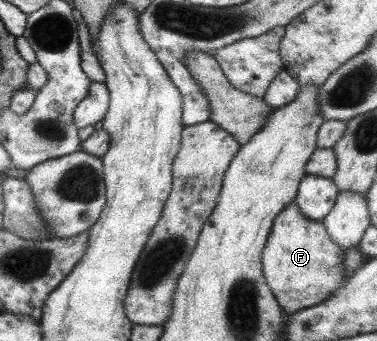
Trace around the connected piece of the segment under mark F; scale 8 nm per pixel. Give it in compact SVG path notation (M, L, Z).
M295 201L288 202L273 219L261 255L262 275L278 305L289 314L330 298L343 282L343 250L326 233L321 221L305 218Z

